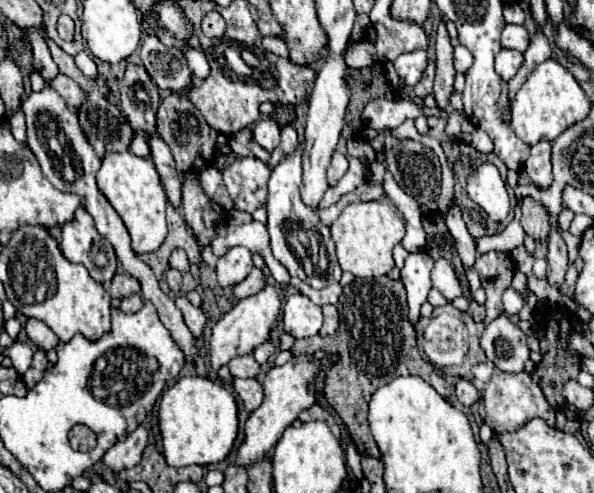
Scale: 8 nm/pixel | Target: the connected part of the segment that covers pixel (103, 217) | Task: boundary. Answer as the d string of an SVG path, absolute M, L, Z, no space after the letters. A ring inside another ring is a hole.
M45 86L41 92L31 92L29 98L21 104L21 108L23 108L25 118L27 118L27 146L37 156L45 178L61 192L73 192L73 194L79 194L85 198L85 210L93 216L97 230L113 244L117 260L123 264L123 268L141 282L141 296L145 300L153 302L161 322L171 332L171 338L177 342L177 346L183 350L187 364L195 364L195 350L197 350L195 336L189 334L189 328L183 322L181 310L175 306L173 298L169 298L159 288L159 280L155 278L153 270L145 262L141 262L137 258L137 254L131 250L131 240L129 240L129 234L127 234L123 220L119 218L119 214L113 210L109 200L99 192L99 188L95 184L95 174L101 166L101 158L97 156L95 148L87 140L81 124L79 124L77 112L69 110L65 100L49 86Z

